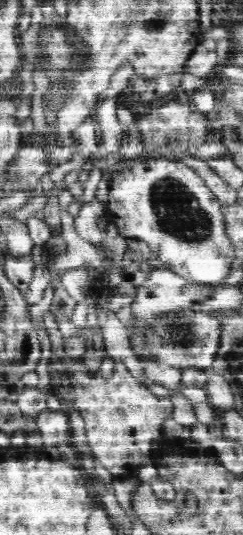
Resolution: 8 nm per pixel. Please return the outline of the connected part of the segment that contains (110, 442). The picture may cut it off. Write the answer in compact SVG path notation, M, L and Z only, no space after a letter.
M70 358L65 374L75 392L75 406L85 418L91 451L98 464L103 464L102 469L114 477L123 480L137 477L139 466L151 456L153 442L163 434L165 422L173 416L173 404L151 394L151 390L137 382L121 362L115 362L109 378L103 378L105 373L91 372L83 359Z

